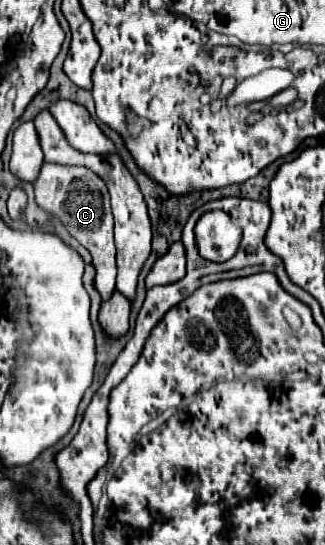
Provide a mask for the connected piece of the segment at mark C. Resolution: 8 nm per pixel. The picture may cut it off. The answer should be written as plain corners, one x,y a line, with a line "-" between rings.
44,162
40,176
34,182
36,204
46,212
58,216
68,232
84,246
94,258
96,272
116,272
116,252
114,252
114,234
112,234
112,212
110,196
104,180
94,176
92,170
80,166
62,166

